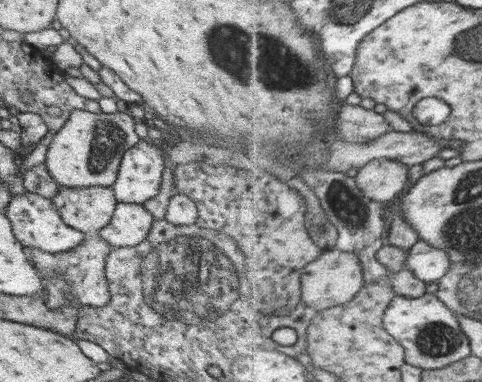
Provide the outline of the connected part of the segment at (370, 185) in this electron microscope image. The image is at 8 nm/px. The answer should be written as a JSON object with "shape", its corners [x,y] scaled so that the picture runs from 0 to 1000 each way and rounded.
{"shape":[[[790,414],[743,442],[739,476],[753,508],[778,529],[815,524],[849,474],[849,432]]]}

